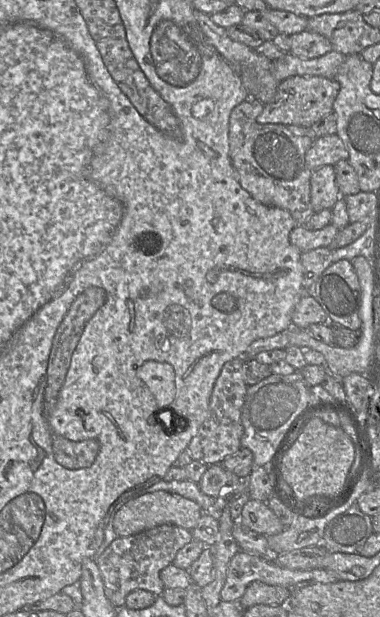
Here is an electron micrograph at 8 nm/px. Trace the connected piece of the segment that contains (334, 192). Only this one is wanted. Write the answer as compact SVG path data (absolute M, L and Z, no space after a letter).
M324 165L312 170L310 185L311 206L314 212L332 209L341 197L332 165Z

